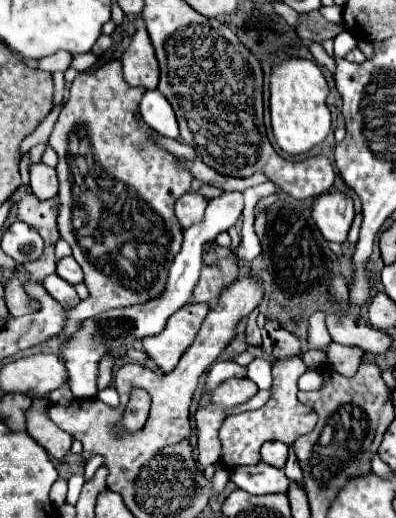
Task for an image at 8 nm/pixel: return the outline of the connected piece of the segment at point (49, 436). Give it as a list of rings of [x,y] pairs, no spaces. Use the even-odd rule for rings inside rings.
[[[38,398],[32,402],[28,414],[26,414],[26,430],[28,434],[44,446],[44,450],[60,460],[70,452],[72,436],[64,430],[60,430],[50,418],[48,418],[48,406],[50,402],[46,398]]]

